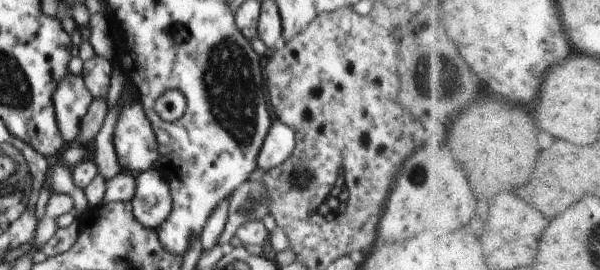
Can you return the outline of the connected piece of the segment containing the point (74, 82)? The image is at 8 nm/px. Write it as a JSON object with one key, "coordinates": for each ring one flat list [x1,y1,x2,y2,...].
{"coordinates":[[67,73,52,95,56,122,65,141,78,141,81,120,94,100,82,75]]}

